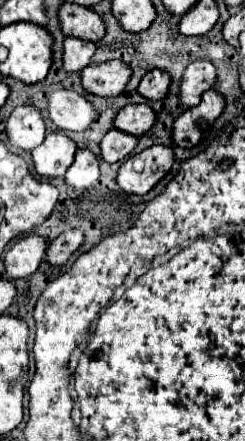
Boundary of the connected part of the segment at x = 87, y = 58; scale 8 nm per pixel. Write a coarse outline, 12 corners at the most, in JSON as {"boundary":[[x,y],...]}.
{"boundary":[[67,37],[63,69],[69,73],[85,69],[97,45]]}

